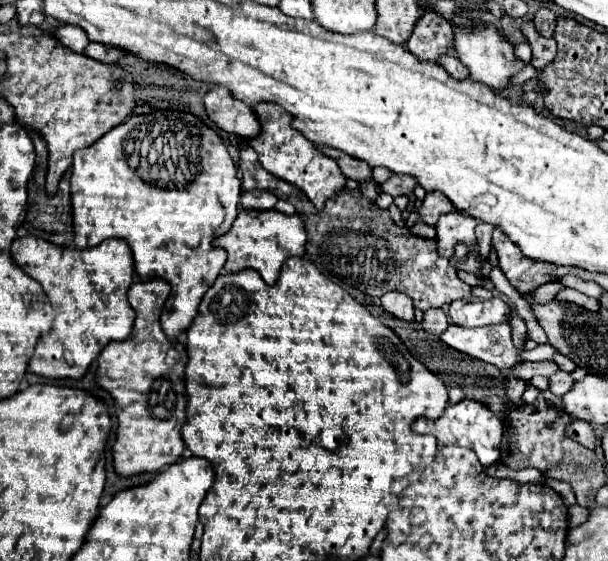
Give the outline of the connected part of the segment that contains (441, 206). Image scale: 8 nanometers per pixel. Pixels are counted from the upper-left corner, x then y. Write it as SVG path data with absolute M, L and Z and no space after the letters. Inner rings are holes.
M427 192L425 198L423 198L423 202L421 202L421 206L419 206L421 220L427 226L435 226L437 218L441 214L447 214L447 212L453 212L453 204L441 192Z

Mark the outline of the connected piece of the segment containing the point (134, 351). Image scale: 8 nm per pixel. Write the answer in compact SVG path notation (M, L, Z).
M149 280L149 282L135 282L129 292L129 304L135 310L135 324L133 332L123 342L111 342L97 358L97 386L111 394L115 404L119 406L117 414L117 440L113 444L113 466L115 472L123 478L131 478L143 472L159 472L163 466L171 466L181 460L181 452L185 444L181 440L181 426L185 424L185 364L187 364L187 350L179 342L169 342L161 330L159 316L163 304L169 296L169 284L165 280Z

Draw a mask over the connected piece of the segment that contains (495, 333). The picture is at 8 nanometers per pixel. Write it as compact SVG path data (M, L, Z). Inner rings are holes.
M507 322L503 324L491 324L488 326L481 326L481 328L461 328L461 326L455 326L451 324L443 334L441 334L441 340L455 348L457 352L463 352L471 358L477 358L477 360L483 360L483 362L489 362L497 368L511 368L515 366L517 362L541 362L541 360L551 360L555 350L553 346L547 346L547 344L541 344L533 350L527 350L527 348L515 348L513 346L513 340L511 340L511 327Z

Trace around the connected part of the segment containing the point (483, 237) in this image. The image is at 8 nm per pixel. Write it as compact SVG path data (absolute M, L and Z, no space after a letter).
M479 222L475 232L477 232L477 246L479 246L481 264L483 264L491 254L491 232L493 232L493 226L485 226L485 222Z

